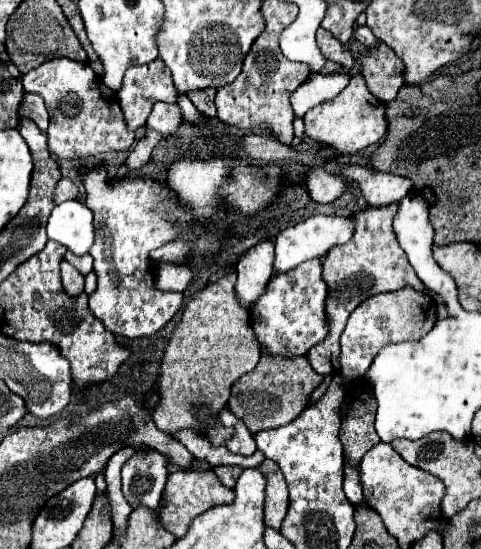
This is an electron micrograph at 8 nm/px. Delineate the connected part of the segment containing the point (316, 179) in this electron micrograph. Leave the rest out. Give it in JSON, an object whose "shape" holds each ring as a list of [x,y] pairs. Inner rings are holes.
{"shape":[[[321,167],[307,169],[305,171],[305,189],[307,189],[311,201],[327,205],[345,193],[345,181],[339,175],[327,173]]]}

